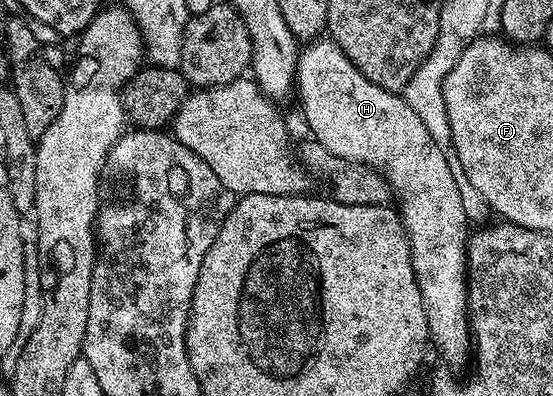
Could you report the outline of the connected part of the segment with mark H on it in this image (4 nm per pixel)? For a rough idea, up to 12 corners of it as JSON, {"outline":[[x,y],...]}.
{"outline":[[297,55],[312,141],[385,177],[434,347],[471,358],[471,220],[400,93]]}

